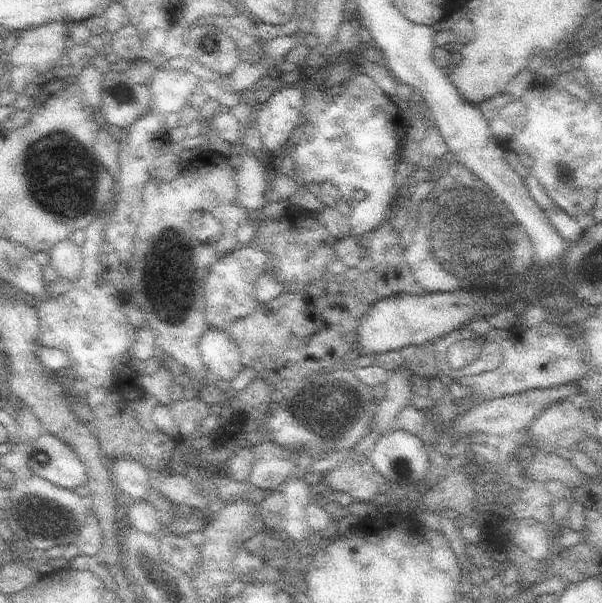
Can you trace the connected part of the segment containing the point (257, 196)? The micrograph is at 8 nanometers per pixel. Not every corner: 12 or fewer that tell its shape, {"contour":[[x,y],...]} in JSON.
{"contour":[[242,151],[236,203],[264,209],[270,181],[262,163]]}

